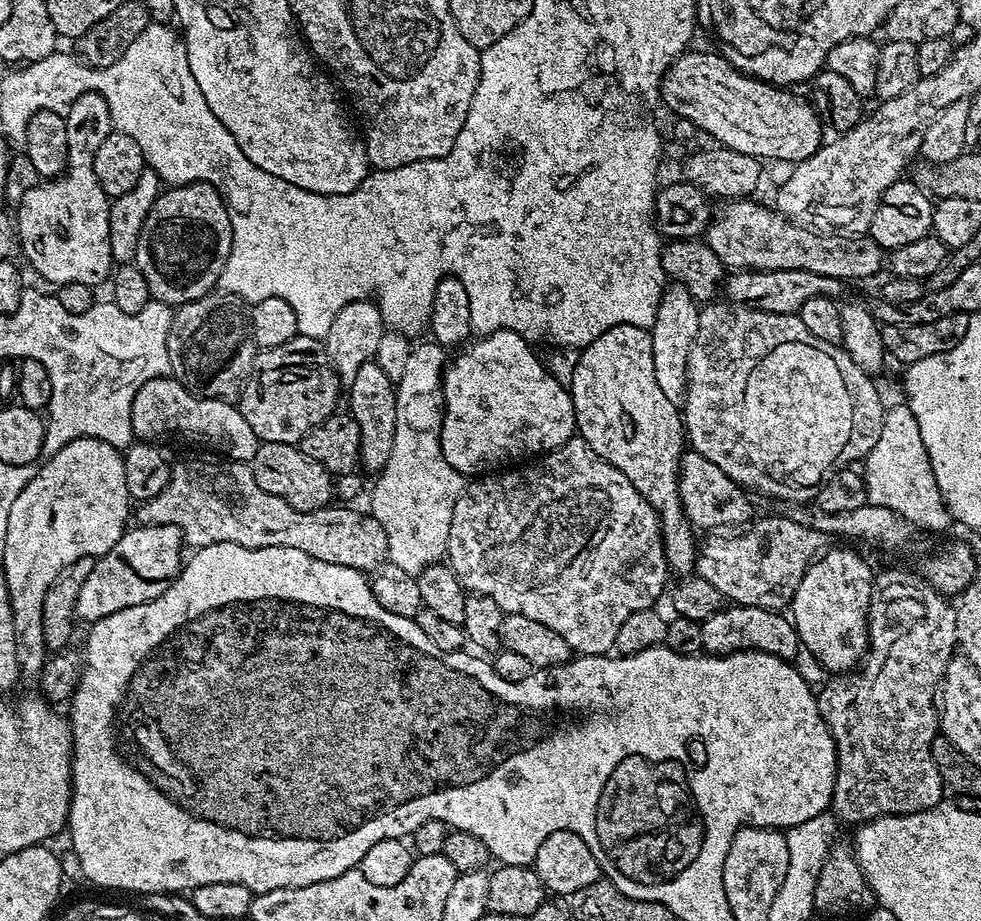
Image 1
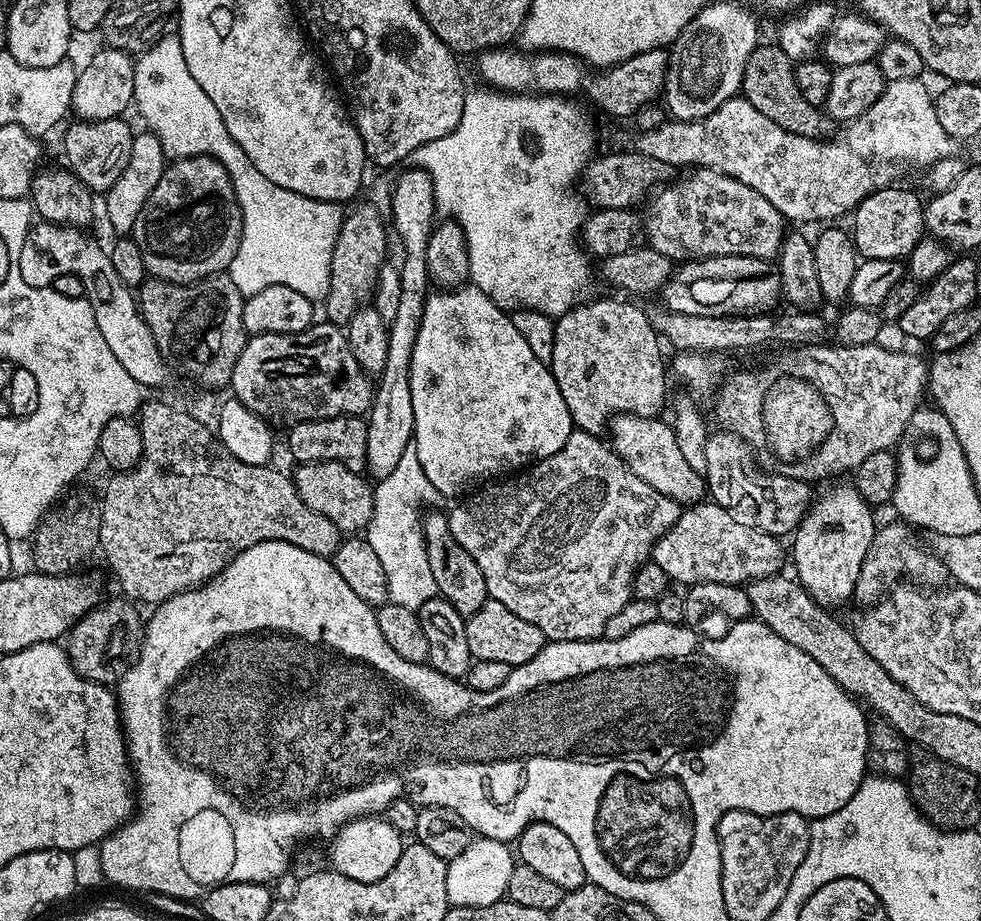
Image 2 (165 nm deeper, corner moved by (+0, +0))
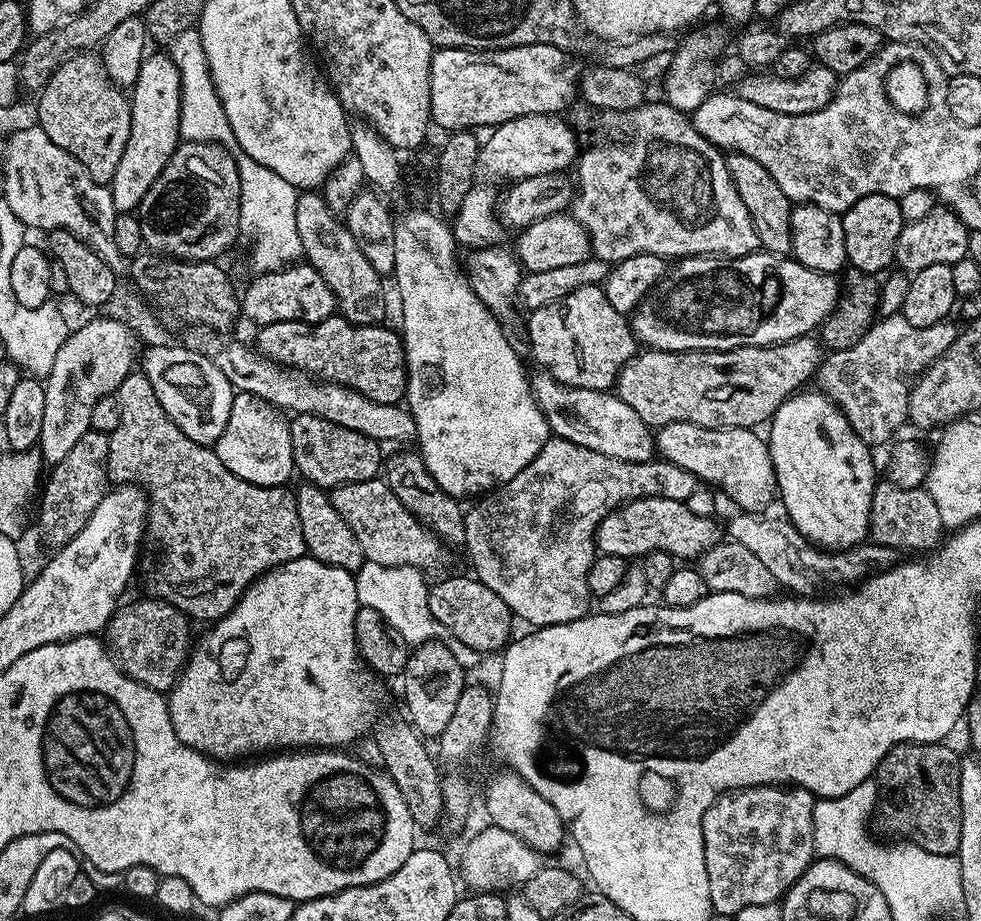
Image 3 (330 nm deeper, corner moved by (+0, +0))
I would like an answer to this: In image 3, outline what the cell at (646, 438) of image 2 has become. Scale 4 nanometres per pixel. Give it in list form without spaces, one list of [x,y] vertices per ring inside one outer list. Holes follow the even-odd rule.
[[[540,370],[537,373],[537,376],[535,373],[530,380],[532,393],[546,418],[548,431],[552,436],[561,436],[578,446],[586,446],[586,450],[598,450],[598,454],[606,454],[610,458],[618,458],[626,462],[646,462],[653,459],[653,429],[646,422],[642,422],[642,418],[638,418],[638,414],[634,414],[634,410],[630,410],[630,406],[626,406],[626,402],[622,402],[622,398],[616,395],[615,391],[599,392],[585,388],[571,388],[557,382],[549,372]]]

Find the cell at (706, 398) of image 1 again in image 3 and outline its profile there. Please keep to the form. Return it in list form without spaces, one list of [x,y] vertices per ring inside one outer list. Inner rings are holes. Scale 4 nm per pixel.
[[[903,314],[877,319],[872,329],[858,342],[854,342],[850,350],[838,350],[823,357],[818,373],[819,391],[840,407],[858,438],[865,440],[869,446],[887,445],[897,435],[895,432],[908,420],[908,399],[913,384],[956,341],[957,335],[958,328],[952,322],[941,322],[923,328],[910,326]]]

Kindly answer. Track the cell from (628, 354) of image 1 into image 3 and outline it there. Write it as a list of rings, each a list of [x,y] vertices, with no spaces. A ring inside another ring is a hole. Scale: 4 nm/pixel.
[[[599,284],[582,286],[563,300],[531,309],[528,320],[528,344],[539,367],[560,384],[603,392],[611,389],[616,377],[638,352],[638,341],[629,317],[610,306]]]

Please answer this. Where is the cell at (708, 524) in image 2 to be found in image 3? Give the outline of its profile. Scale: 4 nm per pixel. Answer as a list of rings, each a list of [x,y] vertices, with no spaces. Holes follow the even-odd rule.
[[[643,496],[641,500],[621,504],[615,512],[602,518],[596,527],[596,547],[606,556],[642,558],[651,552],[665,552],[677,561],[692,562],[721,543],[722,528],[716,522],[713,517],[691,513],[683,500]]]

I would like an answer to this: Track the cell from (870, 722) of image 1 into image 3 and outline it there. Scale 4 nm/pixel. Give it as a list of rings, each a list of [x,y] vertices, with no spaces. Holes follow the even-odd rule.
[[[887,482],[877,483],[868,526],[871,539],[875,543],[901,550],[907,548],[932,550],[946,536],[942,514],[938,514],[938,506],[935,505],[934,498],[930,498],[928,489],[924,486],[902,490],[902,486],[894,486]]]

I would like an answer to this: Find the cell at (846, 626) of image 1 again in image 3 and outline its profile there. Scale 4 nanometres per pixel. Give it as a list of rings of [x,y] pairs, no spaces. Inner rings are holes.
[[[801,390],[794,396],[788,397],[787,400],[781,402],[778,410],[772,415],[770,423],[767,425],[766,443],[768,453],[772,459],[774,466],[774,474],[776,475],[776,491],[778,500],[784,503],[783,515],[794,525],[801,534],[805,536],[812,544],[821,550],[843,550],[845,548],[855,548],[857,544],[863,544],[869,539],[870,529],[870,510],[872,509],[872,499],[874,498],[874,490],[878,483],[876,477],[876,464],[872,461],[873,449],[862,438],[858,438],[858,434],[854,434],[854,430],[850,426],[850,422],[842,414],[840,407],[831,400],[830,397],[824,395],[819,390]]]

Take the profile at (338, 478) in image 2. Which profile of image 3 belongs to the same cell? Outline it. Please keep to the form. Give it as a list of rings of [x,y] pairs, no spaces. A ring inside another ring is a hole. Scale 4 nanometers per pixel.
[[[383,479],[367,480],[343,484],[331,489],[332,505],[338,514],[354,530],[358,542],[364,551],[364,559],[369,564],[377,564],[383,568],[418,568],[429,570],[444,556],[445,545],[426,528],[420,519],[390,490]]]

